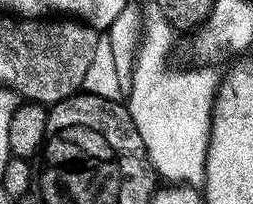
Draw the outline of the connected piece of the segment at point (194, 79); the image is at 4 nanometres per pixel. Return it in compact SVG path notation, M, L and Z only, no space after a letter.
M162 16L148 17L139 43L132 72L132 92L129 97L129 109L141 140L145 140L147 158L154 166L156 175L171 184L182 184L194 188L202 187L207 163L207 145L211 139L211 112L215 109L215 91L219 89L220 75L214 74L212 67L199 64L196 70L170 70L167 67L167 53L177 38L167 19Z

